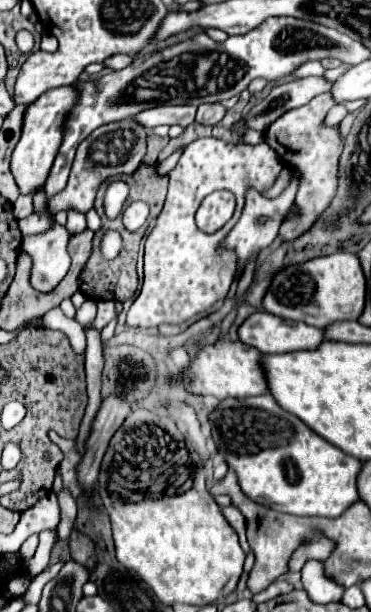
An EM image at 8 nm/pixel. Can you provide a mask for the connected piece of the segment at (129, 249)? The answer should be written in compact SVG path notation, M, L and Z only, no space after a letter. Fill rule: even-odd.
M109 180L103 182L101 188L99 188L99 192L97 192L95 210L99 210L99 216L101 216L101 220L103 220L103 228L101 228L99 232L95 232L95 238L93 238L93 256L89 258L89 262L87 262L85 270L83 270L83 274L79 276L79 282L83 282L83 284L81 284L81 286L83 286L83 292L85 292L89 298L105 300L105 298L113 298L113 294L115 294L117 300L125 302L125 300L133 298L133 294L135 294L135 290L137 290L137 270L135 270L135 266L137 266L137 252L139 252L141 238L145 236L145 230L147 230L149 224L141 226L137 232L127 232L125 226L123 226L123 222L121 222L121 216L117 216L115 220L109 220L109 218L105 216L105 210L103 210L103 198L105 198L105 190L107 190L109 184L111 184ZM107 230L117 230L117 232L123 236L123 250L119 252L119 256L117 256L115 260L105 260L105 258L101 256L101 252L99 252L99 242L101 242L101 238L103 238L103 234L105 234Z

